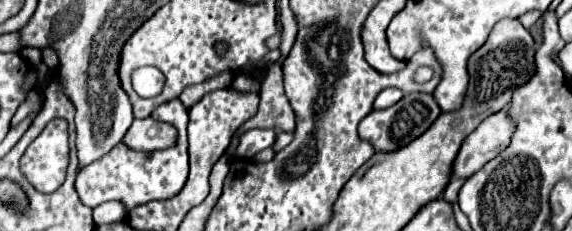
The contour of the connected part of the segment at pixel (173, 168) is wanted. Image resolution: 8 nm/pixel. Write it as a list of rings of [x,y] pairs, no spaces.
[[[175,98],[157,106],[151,114],[155,120],[169,122],[177,128],[179,140],[173,148],[161,152],[137,152],[127,144],[117,144],[111,152],[103,158],[91,162],[77,174],[77,194],[83,204],[95,208],[109,200],[119,200],[125,206],[125,214],[129,214],[138,204],[145,204],[152,200],[164,200],[177,196],[189,176],[189,154],[187,154],[187,110]]]

